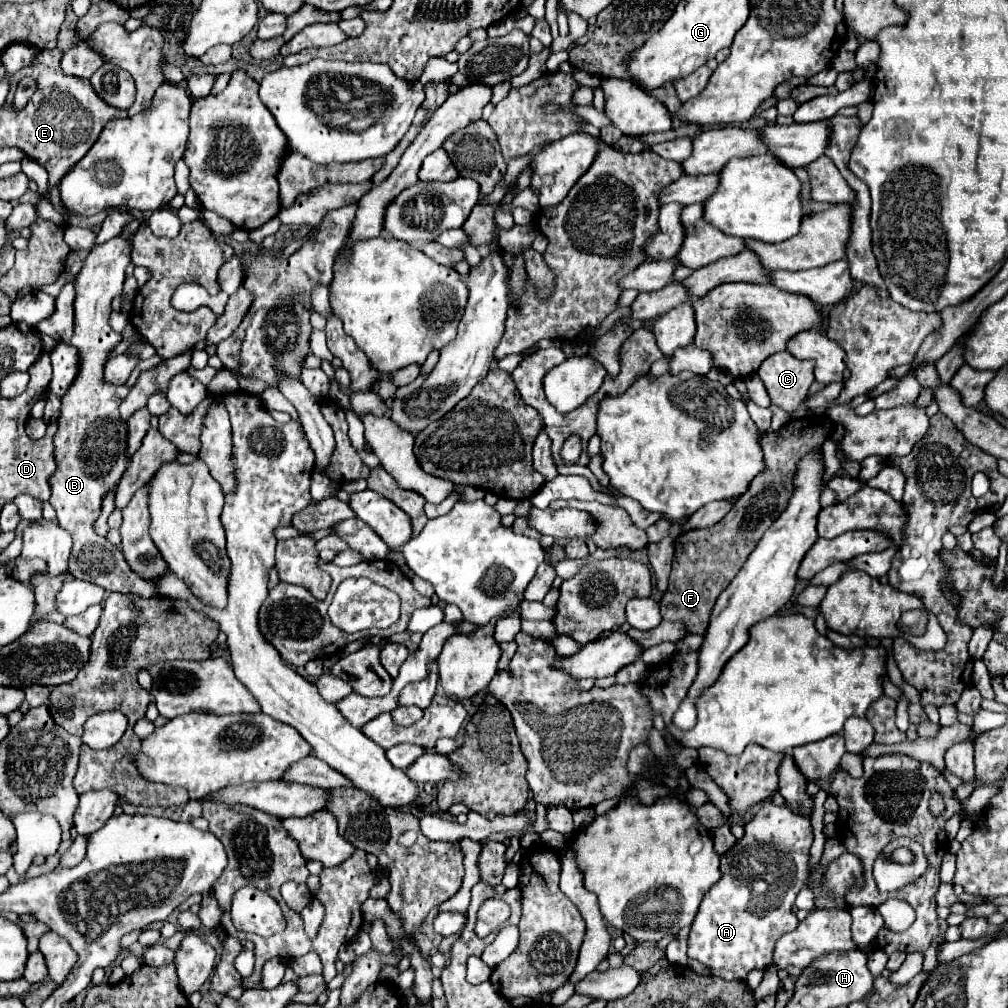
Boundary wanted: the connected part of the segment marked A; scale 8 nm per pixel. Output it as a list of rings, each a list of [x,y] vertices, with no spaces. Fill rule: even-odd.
[[[763,802],[759,812],[749,824],[745,824],[745,836],[739,838],[721,856],[721,878],[705,894],[699,912],[691,924],[689,932],[689,958],[701,962],[711,976],[731,980],[743,980],[753,968],[767,968],[773,960],[775,942],[787,930],[795,930],[799,920],[793,914],[793,902],[799,890],[805,886],[809,872],[809,848],[813,842],[811,820],[807,816],[791,812],[787,806],[775,806],[773,802]]]

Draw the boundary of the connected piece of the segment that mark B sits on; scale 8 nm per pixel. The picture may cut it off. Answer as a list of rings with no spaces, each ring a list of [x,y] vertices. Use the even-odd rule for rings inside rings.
[[[121,234],[93,246],[81,272],[77,274],[75,298],[75,334],[71,344],[79,350],[81,370],[73,386],[61,400],[59,430],[55,434],[57,472],[51,476],[51,506],[57,512],[59,524],[71,532],[73,550],[69,570],[79,580],[95,582],[95,572],[107,572],[107,592],[137,594],[143,598],[159,596],[159,592],[137,578],[125,564],[123,554],[105,538],[95,534],[93,522],[99,516],[103,496],[113,490],[127,468],[127,426],[119,418],[119,404],[129,394],[125,386],[103,384],[103,366],[111,348],[121,342],[121,334],[109,326],[111,300],[123,294],[125,268],[131,262],[131,242]]]

